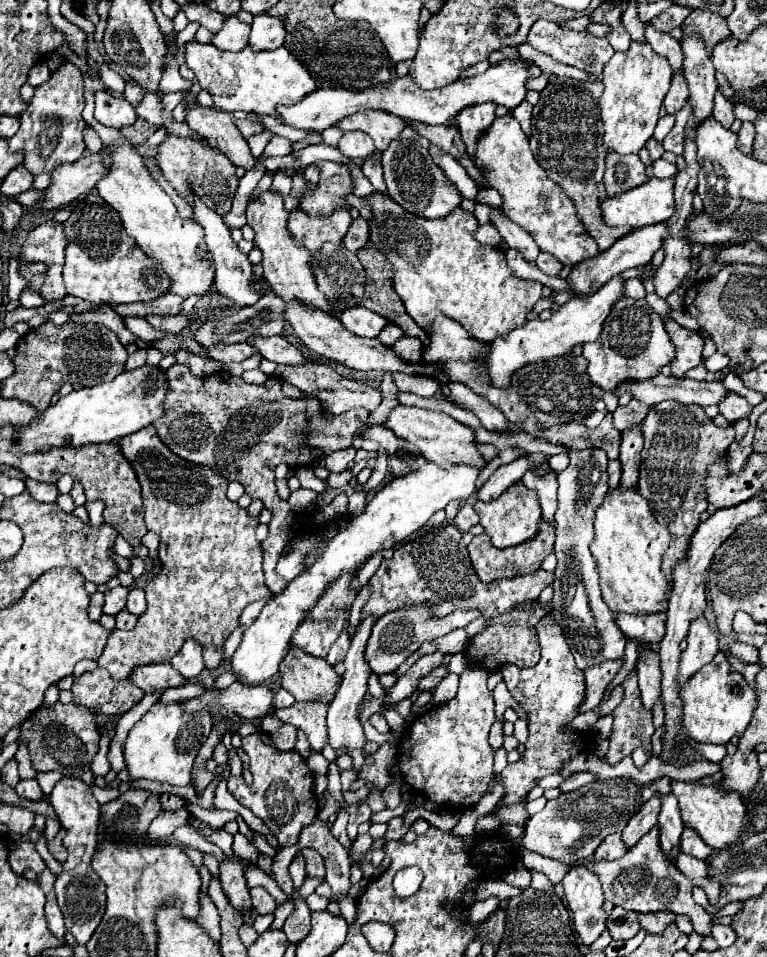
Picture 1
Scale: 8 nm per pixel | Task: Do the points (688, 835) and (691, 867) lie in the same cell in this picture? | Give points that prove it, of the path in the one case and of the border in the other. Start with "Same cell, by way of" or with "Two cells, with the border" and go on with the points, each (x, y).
Two cells, with the border (680, 852), (690, 854), (691, 856), (698, 858), (699, 860), (707, 861)

